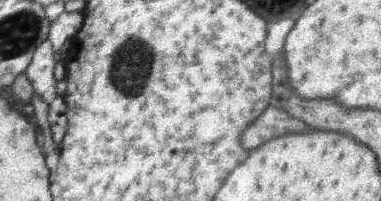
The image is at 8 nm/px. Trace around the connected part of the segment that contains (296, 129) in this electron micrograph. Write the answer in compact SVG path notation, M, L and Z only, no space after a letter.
M270 106L251 123L251 128L247 128L247 132L243 132L243 148L253 150L253 148L261 146L263 142L270 142L273 138L313 130L316 128L311 127L306 121L299 121L283 109Z

